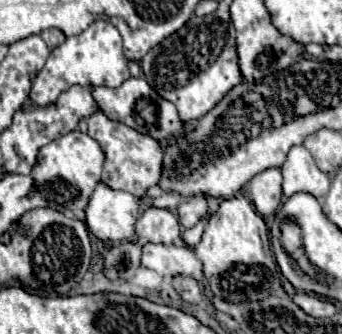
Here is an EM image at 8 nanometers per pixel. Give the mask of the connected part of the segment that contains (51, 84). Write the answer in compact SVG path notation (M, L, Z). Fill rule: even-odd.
M97 20L77 36L67 38L61 46L53 48L45 66L37 74L31 88L31 102L37 106L49 106L57 102L61 90L69 90L73 84L81 86L121 86L129 78L129 62L123 54L123 40L119 30L109 20Z

